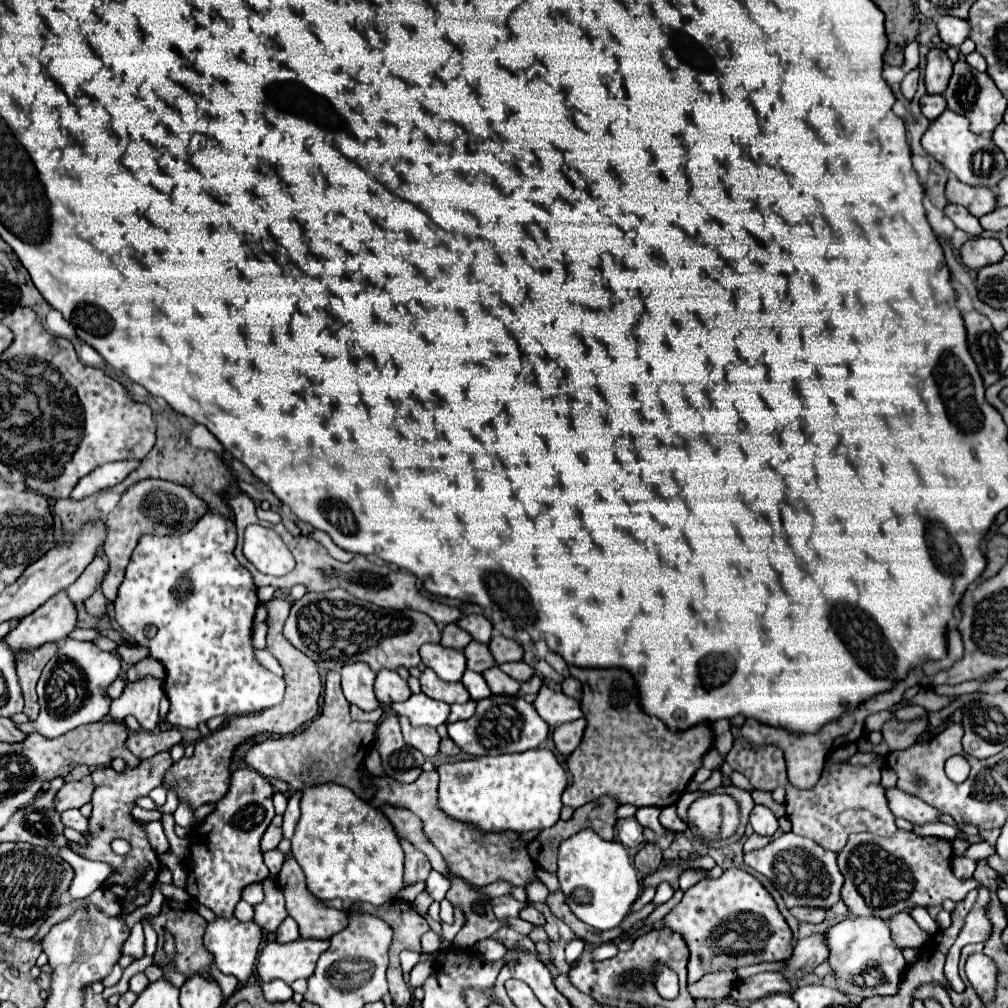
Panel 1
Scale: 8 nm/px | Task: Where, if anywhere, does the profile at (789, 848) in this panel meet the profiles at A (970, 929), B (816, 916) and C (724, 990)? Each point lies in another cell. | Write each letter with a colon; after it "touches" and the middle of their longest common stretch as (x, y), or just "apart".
A: touches (841, 874)
B: touches (809, 905)
C: apart

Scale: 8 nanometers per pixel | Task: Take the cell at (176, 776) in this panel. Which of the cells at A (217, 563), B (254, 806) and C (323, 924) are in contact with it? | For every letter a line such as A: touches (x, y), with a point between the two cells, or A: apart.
A: touches (267, 707)
B: touches (227, 791)
C: apart

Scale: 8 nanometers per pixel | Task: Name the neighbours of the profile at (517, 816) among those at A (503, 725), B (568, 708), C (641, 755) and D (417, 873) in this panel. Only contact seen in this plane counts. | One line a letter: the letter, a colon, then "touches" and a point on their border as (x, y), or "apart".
A: touches (506, 752)
B: apart
C: touches (562, 794)
D: apart

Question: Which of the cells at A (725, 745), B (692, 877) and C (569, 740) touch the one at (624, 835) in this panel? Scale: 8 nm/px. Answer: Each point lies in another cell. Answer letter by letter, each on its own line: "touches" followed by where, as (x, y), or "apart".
A: apart
B: apart
C: apart

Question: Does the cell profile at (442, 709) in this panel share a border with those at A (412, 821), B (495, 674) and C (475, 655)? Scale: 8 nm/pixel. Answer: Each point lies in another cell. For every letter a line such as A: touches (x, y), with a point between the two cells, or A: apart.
A: apart
B: apart
C: apart

